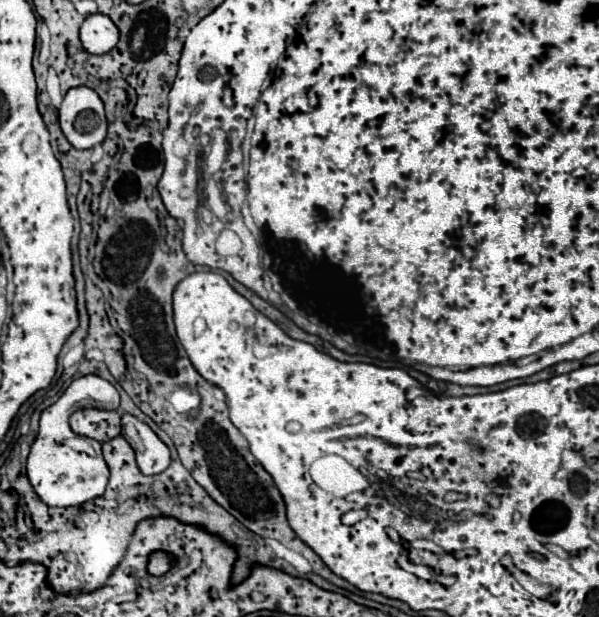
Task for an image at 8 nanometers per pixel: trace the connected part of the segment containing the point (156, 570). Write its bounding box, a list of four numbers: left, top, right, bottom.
[148,556,174,576]

